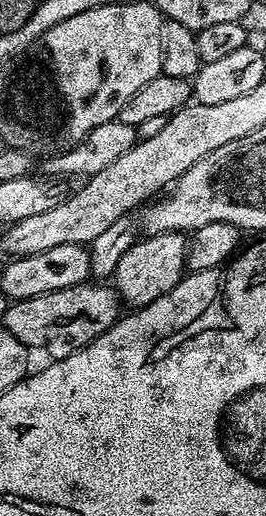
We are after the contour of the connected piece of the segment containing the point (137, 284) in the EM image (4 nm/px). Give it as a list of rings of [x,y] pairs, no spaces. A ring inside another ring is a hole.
[[[166,232],[156,236],[144,235],[136,239],[129,250],[117,262],[117,270],[113,277],[113,287],[119,294],[119,299],[124,305],[132,309],[144,308],[147,304],[157,302],[173,286],[177,286],[185,275],[187,267],[187,241],[188,237],[181,232]]]

